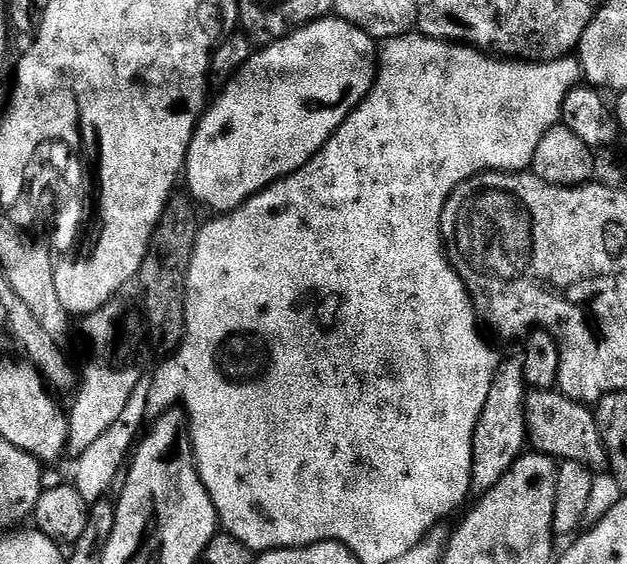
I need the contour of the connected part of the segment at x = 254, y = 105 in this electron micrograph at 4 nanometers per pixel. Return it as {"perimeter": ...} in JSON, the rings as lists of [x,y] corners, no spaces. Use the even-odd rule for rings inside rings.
{"perimeter":[[[328,17],[318,19],[315,23],[308,23],[306,27],[291,32],[284,39],[278,39],[276,43],[266,44],[262,49],[256,50],[249,62],[234,75],[226,87],[218,92],[219,96],[216,99],[214,96],[213,102],[199,116],[199,124],[195,126],[193,141],[189,145],[185,168],[185,183],[187,179],[188,187],[186,190],[191,198],[200,208],[208,207],[211,213],[230,213],[242,207],[258,191],[265,190],[270,183],[275,183],[286,175],[291,175],[294,171],[300,171],[331,140],[331,134],[351,116],[351,112],[359,106],[360,101],[370,93],[371,87],[375,83],[376,70],[376,40],[365,34],[360,27],[355,27],[349,21],[338,17]]]}

